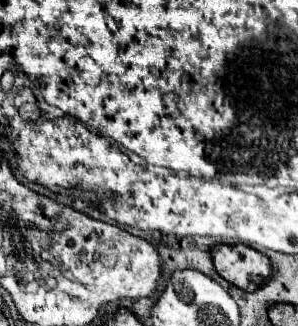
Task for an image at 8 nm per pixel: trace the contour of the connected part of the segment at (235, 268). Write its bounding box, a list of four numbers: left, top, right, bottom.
[211,244,273,292]

